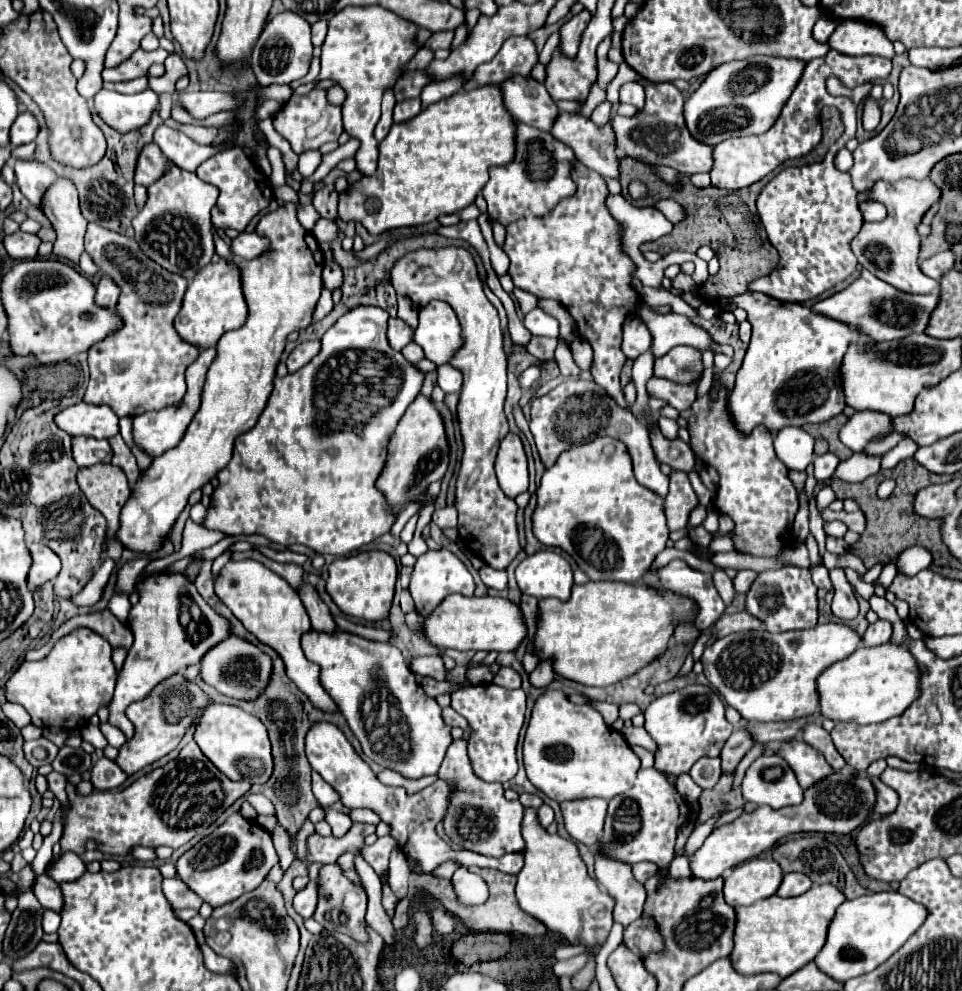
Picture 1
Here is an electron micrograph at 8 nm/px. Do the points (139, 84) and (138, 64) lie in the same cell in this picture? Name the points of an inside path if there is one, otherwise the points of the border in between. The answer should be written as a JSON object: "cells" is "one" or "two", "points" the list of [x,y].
{"cells":"two","points":[[104,82],[120,83],[133,80],[140,76],[146,76],[147,74]]}

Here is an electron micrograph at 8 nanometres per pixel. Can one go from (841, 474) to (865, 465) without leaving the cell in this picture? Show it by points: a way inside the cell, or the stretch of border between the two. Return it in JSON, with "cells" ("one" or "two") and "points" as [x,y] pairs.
{"cells":"one","points":[[853,469]]}

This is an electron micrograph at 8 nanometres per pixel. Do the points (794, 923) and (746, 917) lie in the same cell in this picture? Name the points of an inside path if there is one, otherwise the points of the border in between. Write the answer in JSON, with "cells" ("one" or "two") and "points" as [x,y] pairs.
{"cells":"one","points":[[770,923]]}

